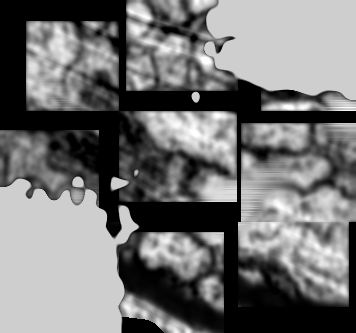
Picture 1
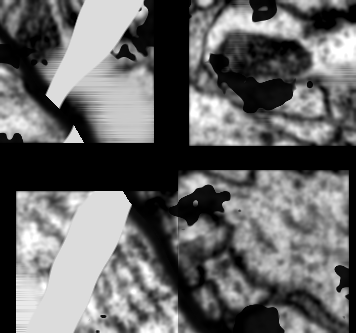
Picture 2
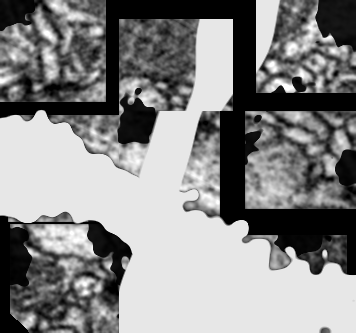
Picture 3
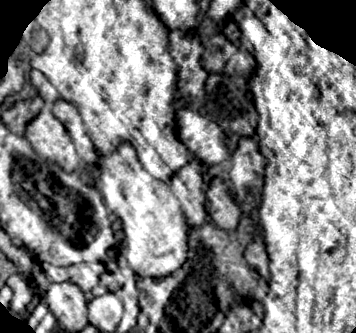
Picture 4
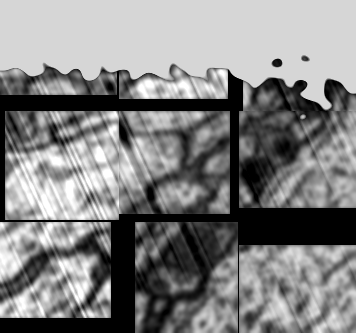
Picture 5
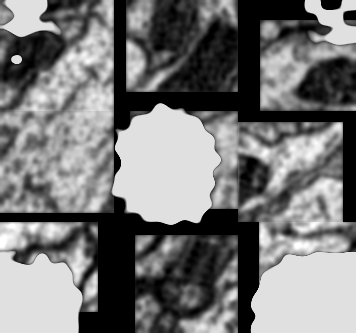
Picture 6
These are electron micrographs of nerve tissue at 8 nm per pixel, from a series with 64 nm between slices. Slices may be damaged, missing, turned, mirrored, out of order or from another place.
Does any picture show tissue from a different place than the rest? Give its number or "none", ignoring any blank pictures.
3

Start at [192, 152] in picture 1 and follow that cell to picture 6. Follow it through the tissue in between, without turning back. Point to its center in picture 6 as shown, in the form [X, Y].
[316, 215]

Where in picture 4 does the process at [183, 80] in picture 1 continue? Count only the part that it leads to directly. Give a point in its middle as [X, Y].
[85, 274]

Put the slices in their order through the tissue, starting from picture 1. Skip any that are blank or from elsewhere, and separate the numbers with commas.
1, 2, 4, 5, 6

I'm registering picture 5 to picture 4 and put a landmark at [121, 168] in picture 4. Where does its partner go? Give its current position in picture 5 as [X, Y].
[126, 121]

